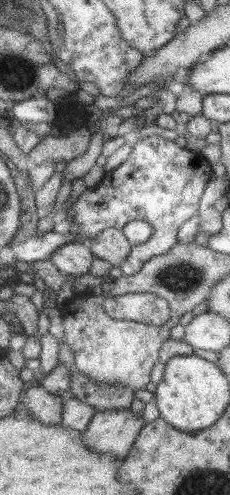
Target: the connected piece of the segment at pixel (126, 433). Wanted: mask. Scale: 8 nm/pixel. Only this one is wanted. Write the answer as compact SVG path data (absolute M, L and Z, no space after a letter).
M131 408L96 412L82 433L82 442L86 448L99 454L115 454L121 462L144 426L144 418L137 417Z

